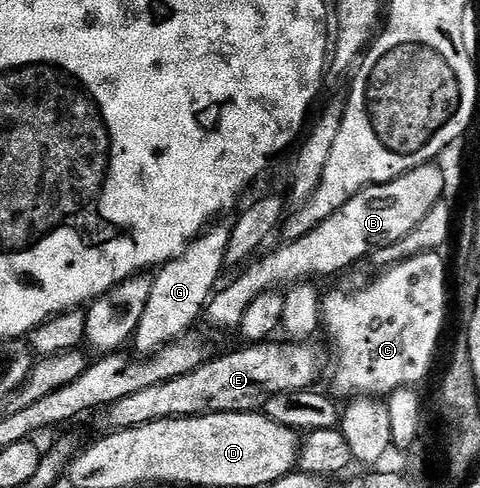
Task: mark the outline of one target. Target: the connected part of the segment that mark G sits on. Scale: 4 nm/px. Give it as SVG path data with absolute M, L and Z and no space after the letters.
M225 222L214 223L208 231L192 240L182 256L176 256L174 260L161 265L152 279L153 290L151 298L147 300L147 310L143 312L143 319L139 322L137 333L133 335L131 341L132 347L137 347L136 351L142 357L151 356L160 348L166 348L171 342L180 340L192 329L189 327L197 319L199 321L202 319L218 287L217 279L220 278L221 272L226 271L225 259L231 228L228 223L221 223Z

